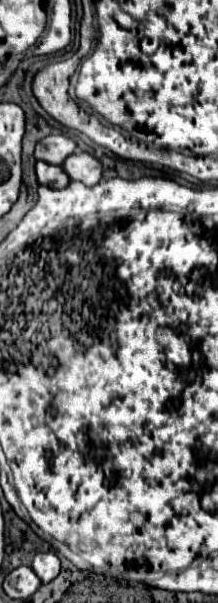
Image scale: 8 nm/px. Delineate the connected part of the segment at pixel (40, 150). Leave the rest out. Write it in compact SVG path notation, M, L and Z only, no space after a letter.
M56 134L56 136L46 136L36 144L34 156L50 164L62 164L74 150L76 150L76 142L70 136Z

